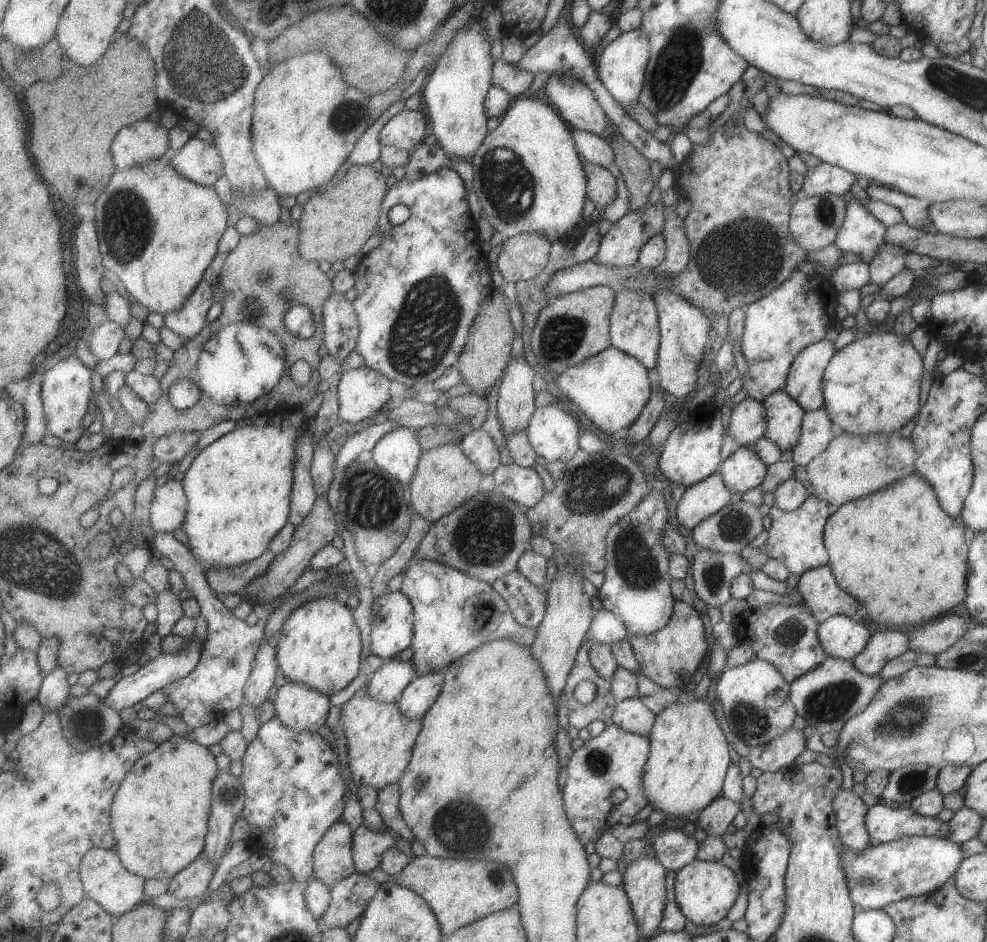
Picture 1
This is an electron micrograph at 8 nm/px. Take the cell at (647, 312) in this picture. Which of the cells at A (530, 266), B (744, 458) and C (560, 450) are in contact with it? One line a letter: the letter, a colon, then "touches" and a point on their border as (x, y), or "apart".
A: apart
B: apart
C: apart

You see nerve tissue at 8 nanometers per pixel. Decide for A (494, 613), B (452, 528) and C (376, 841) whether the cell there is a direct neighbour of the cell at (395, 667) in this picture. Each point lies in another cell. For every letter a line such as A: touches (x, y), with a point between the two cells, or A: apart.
A: touches (415, 668)
B: apart
C: apart

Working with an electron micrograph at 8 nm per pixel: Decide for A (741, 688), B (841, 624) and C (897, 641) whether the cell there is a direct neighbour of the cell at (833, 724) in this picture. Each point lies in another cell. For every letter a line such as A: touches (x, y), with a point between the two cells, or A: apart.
A: touches (790, 699)
B: touches (839, 657)
C: touches (860, 672)

